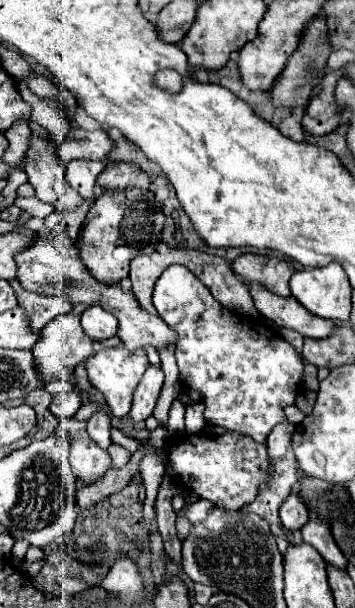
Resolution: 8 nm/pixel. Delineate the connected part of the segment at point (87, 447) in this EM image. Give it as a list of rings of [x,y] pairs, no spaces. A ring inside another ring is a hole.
[[[76,418],[64,420],[62,428],[70,434],[70,466],[74,476],[82,486],[94,484],[100,476],[106,474],[110,468],[110,456],[106,450],[100,450],[96,442],[86,432],[86,424],[78,422]]]

